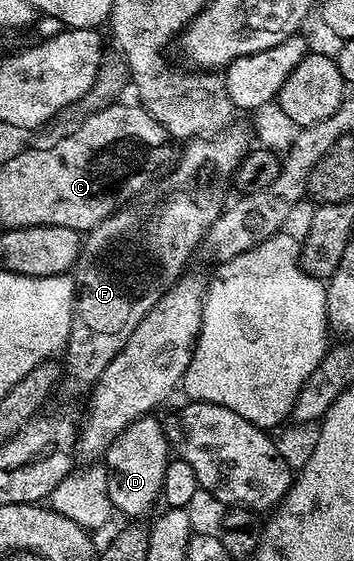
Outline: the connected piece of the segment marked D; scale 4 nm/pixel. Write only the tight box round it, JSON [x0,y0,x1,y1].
[104,416,172,520]

